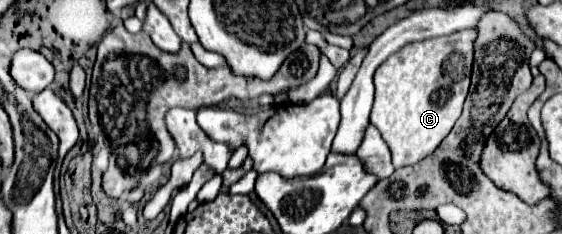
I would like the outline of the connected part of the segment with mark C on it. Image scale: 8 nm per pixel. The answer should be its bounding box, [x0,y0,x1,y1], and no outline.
[370,35,472,169]

